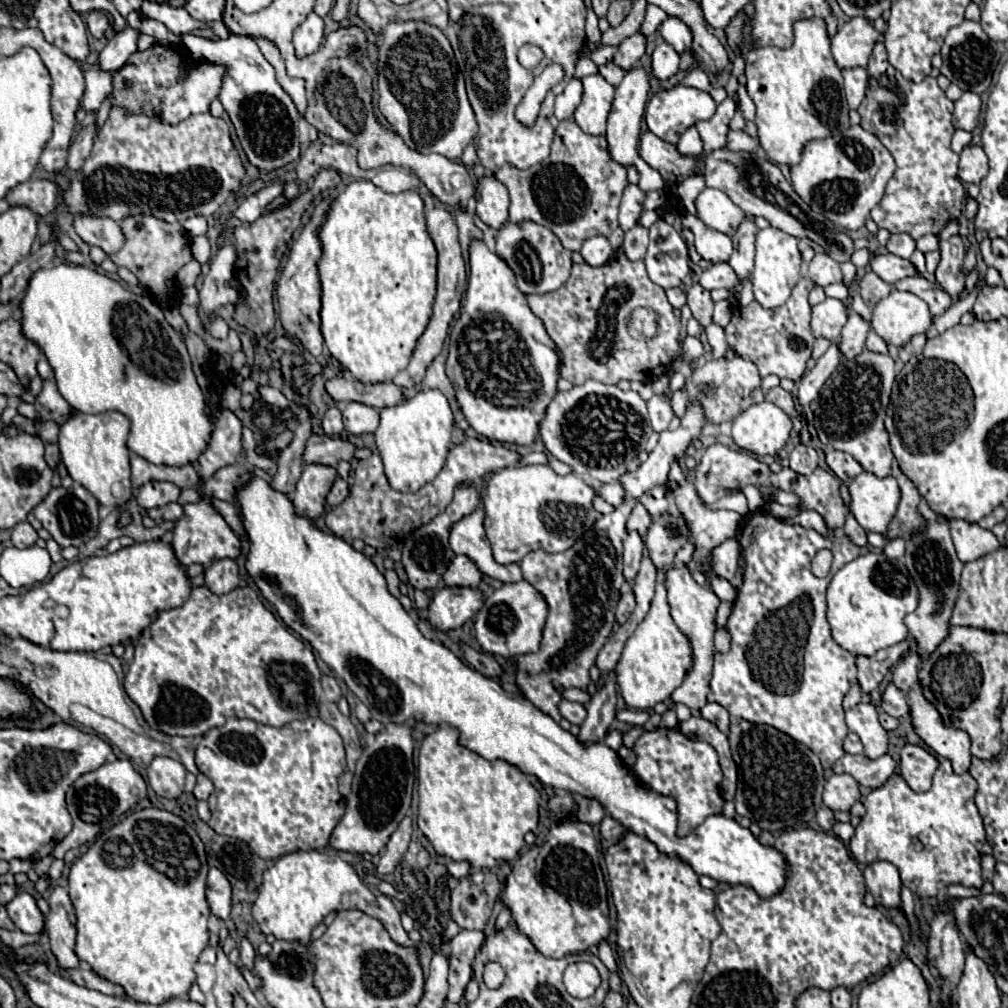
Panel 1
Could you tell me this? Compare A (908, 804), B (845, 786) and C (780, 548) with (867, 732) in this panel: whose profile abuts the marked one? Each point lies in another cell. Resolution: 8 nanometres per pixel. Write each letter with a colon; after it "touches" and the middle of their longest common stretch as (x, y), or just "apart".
A: apart
B: apart
C: touches (845, 721)

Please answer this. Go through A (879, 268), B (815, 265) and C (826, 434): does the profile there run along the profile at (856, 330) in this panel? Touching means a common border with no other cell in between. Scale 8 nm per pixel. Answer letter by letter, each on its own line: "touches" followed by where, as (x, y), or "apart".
A: apart
B: apart
C: touches (854, 356)

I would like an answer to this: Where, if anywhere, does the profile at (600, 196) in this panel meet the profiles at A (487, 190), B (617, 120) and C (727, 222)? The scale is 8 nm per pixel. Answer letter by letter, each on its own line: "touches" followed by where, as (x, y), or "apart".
A: touches (507, 190)
B: touches (610, 156)
C: apart

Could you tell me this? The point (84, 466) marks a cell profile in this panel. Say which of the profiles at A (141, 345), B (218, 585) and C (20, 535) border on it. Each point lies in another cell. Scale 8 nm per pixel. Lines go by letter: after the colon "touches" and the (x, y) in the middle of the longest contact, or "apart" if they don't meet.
A: touches (105, 412)
B: apart
C: apart

